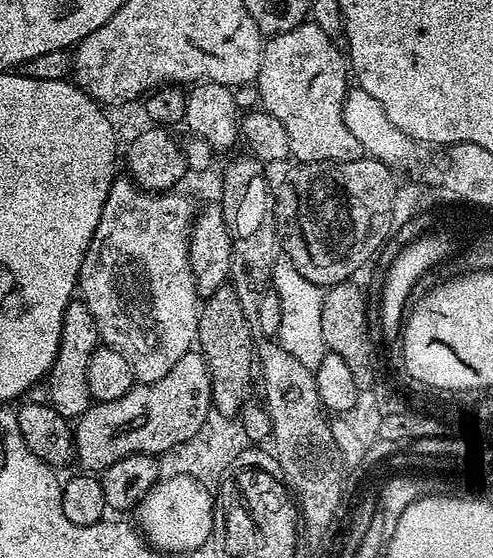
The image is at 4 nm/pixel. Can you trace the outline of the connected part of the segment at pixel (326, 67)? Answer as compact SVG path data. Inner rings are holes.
M305 20L300 26L292 25L289 32L272 33L270 37L263 43L263 59L261 60L261 68L257 79L257 87L259 86L259 98L262 109L268 110L273 116L277 116L277 120L281 120L281 125L285 127L285 133L289 135L289 148L291 149L291 158L296 163L301 162L348 162L355 160L364 155L361 144L354 139L353 134L344 126L343 108L344 98L349 89L349 62L345 57L344 51L335 47L336 39L332 35L321 32L321 28L317 28L317 24L310 20Z

